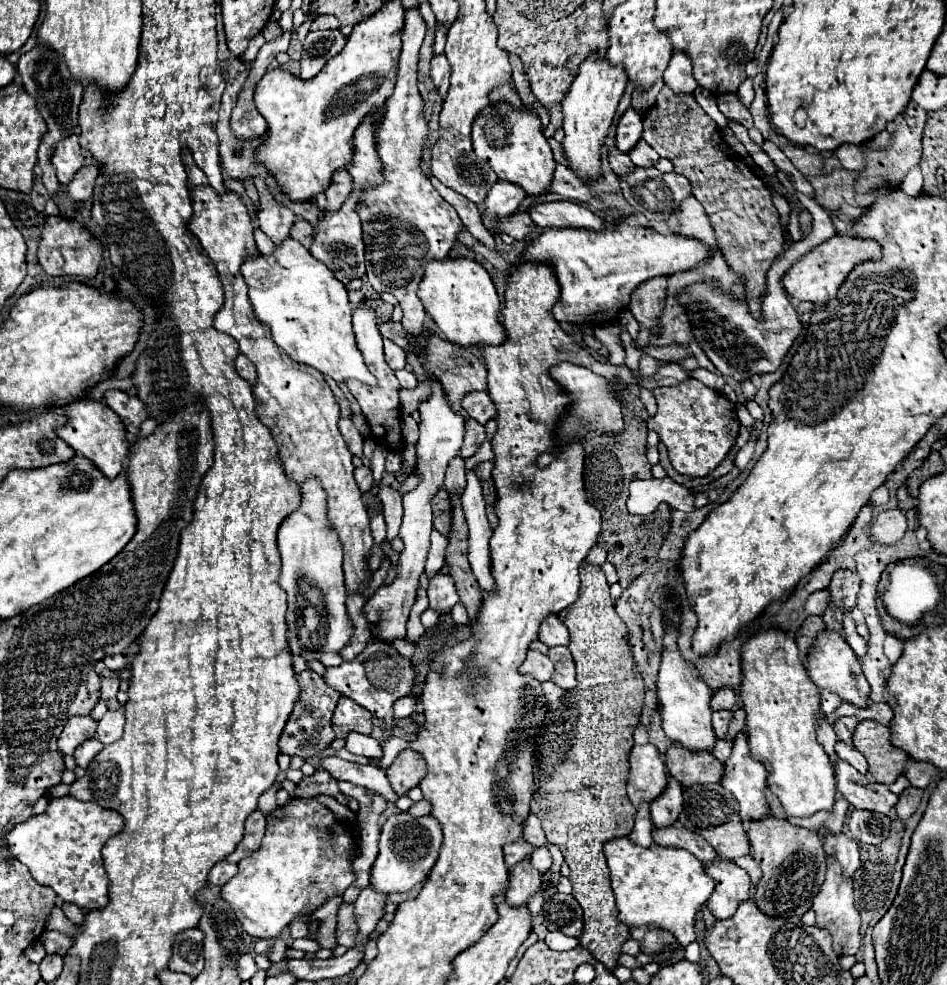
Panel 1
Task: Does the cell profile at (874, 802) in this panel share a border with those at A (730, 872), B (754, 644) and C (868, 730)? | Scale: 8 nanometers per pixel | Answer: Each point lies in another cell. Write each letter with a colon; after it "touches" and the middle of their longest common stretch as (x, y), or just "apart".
A: apart
B: touches (834, 777)
C: touches (876, 781)

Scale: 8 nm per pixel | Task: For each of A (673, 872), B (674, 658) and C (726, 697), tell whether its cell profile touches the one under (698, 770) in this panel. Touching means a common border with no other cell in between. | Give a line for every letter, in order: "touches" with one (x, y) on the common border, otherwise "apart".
A: apart
B: touches (691, 750)
C: apart

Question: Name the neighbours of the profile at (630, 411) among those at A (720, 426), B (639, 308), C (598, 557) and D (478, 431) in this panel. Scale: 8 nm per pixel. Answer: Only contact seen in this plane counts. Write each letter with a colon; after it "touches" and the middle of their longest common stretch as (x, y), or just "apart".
A: touches (646, 424)
B: apart
C: touches (605, 549)
D: apart

